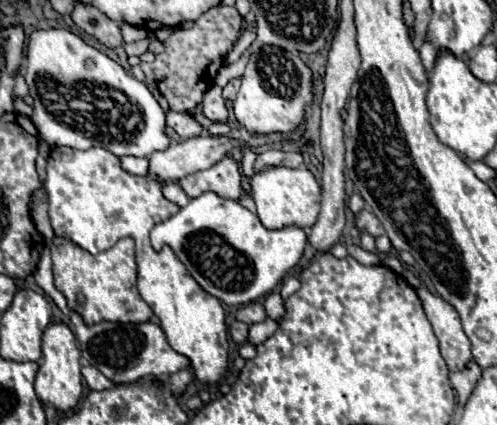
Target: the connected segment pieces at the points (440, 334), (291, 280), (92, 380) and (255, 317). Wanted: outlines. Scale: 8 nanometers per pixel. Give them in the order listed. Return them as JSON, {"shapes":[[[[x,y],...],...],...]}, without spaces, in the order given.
{"shapes":[[[[425,284],[417,290],[419,300],[423,302],[425,316],[429,318],[433,332],[439,340],[441,356],[447,362],[451,372],[457,372],[465,368],[465,364],[471,358],[471,342],[467,334],[463,332],[461,320],[457,316],[457,310],[451,304],[445,304],[441,296],[433,294]]],[[[287,276],[282,283],[280,294],[283,299],[287,299],[289,296],[297,292],[301,287],[301,283],[296,277]]],[[[85,366],[85,368],[83,368],[83,378],[87,380],[87,384],[89,384],[91,390],[105,390],[105,388],[115,388],[115,386],[117,386],[117,382],[105,378],[105,376],[103,376],[97,368],[93,368],[93,366]]],[[[249,302],[245,306],[239,306],[239,310],[237,310],[237,320],[245,322],[245,324],[255,324],[265,318],[267,318],[267,314],[265,314],[265,308],[261,302]]]]}

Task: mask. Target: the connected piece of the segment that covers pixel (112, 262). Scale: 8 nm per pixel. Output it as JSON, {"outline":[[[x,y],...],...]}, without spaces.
{"outline":[[[55,236],[53,240],[49,240],[49,250],[51,250],[51,258],[53,258],[53,274],[55,274],[55,288],[67,298],[67,306],[69,310],[77,312],[85,324],[93,326],[99,324],[103,320],[109,322],[147,322],[151,318],[151,308],[145,304],[145,300],[139,296],[137,290],[137,262],[135,262],[135,242],[131,238],[123,238],[119,240],[113,248],[99,252],[97,256],[89,254],[87,250],[83,250],[81,246],[73,244],[71,240],[59,238]]]}

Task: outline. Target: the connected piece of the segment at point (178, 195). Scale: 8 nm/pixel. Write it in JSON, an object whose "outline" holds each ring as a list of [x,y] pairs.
{"outline":[[[165,182],[165,184],[163,184],[163,194],[165,194],[171,202],[175,202],[175,204],[179,204],[179,206],[189,204],[189,200],[191,200],[177,182]]]}

